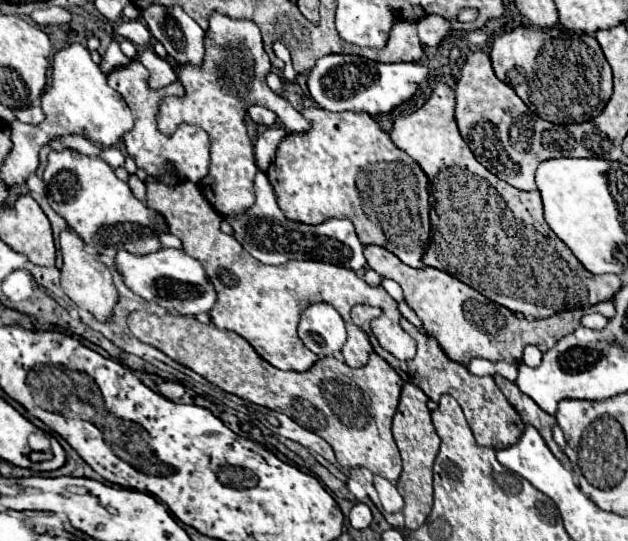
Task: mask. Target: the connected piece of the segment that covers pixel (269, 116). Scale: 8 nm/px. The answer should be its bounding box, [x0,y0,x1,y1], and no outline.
[249,105,275,125]

